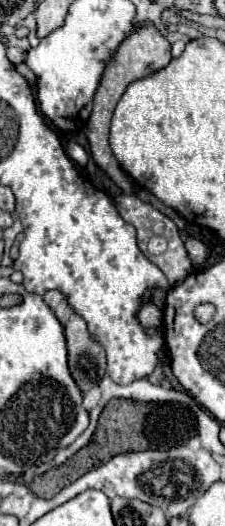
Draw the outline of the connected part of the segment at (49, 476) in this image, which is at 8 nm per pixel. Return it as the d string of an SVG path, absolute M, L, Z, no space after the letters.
M113 399L105 405L101 417L99 417L99 427L93 435L93 441L81 449L81 453L75 453L67 463L47 471L41 477L35 477L31 483L31 491L37 497L53 497L57 495L65 485L73 483L87 471L111 461L119 453L129 453L129 451L147 451L147 449L157 449L157 451L167 451L171 447L179 447L187 443L187 437L191 439L197 433L197 421L195 415L189 407L179 405L179 403L139 403L139 401L129 401L129 399Z

